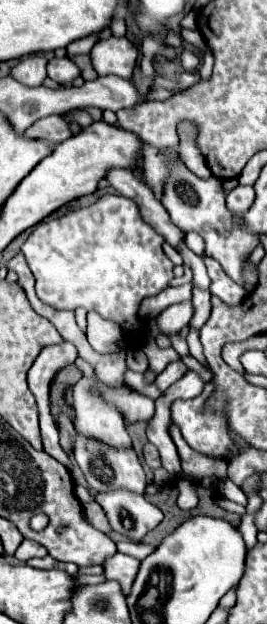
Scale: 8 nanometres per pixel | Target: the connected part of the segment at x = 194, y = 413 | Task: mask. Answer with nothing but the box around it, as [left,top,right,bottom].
[171,383,237,459]

